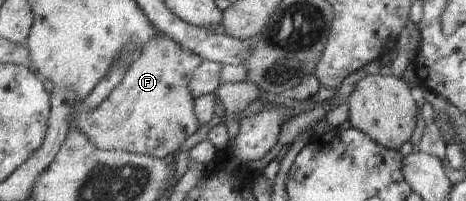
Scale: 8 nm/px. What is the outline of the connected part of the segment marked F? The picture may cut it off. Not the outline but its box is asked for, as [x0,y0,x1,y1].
[72,33,204,158]

